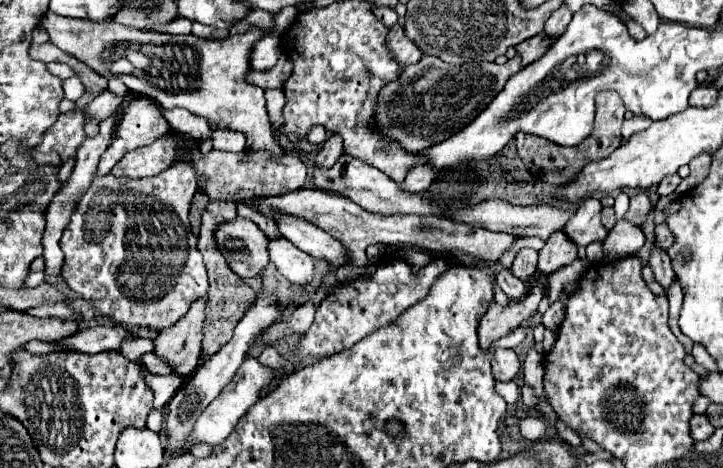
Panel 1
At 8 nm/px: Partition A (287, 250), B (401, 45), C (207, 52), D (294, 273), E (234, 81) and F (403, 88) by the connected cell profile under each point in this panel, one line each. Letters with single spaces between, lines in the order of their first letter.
A D
B
C E
F

